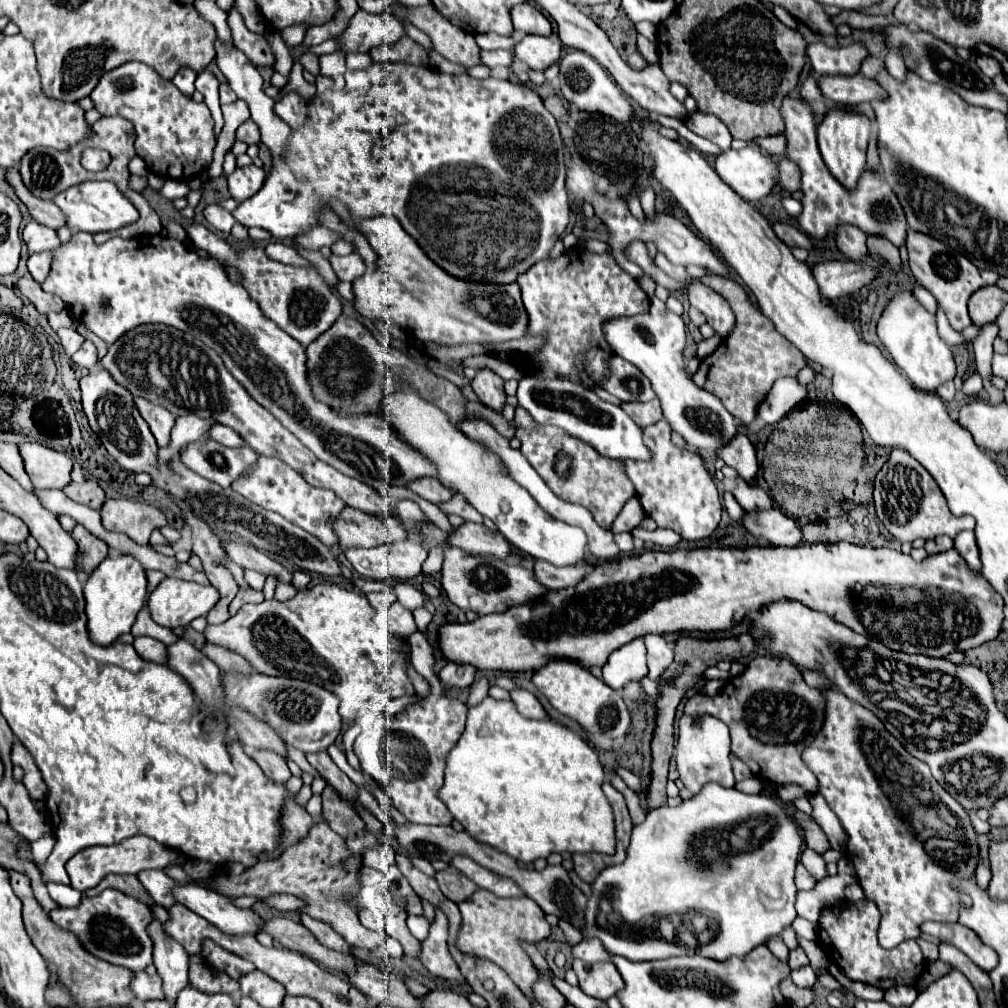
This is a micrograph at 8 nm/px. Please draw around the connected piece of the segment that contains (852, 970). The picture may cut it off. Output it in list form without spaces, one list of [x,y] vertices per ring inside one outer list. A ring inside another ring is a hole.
[[[872,900],[858,902],[840,902],[826,910],[820,916],[820,946],[826,956],[836,962],[852,980],[872,984],[880,990],[888,990],[894,984],[914,986],[920,974],[924,972],[924,956],[916,940],[904,940],[892,950],[884,950],[878,944],[876,922],[880,922],[880,912]]]

